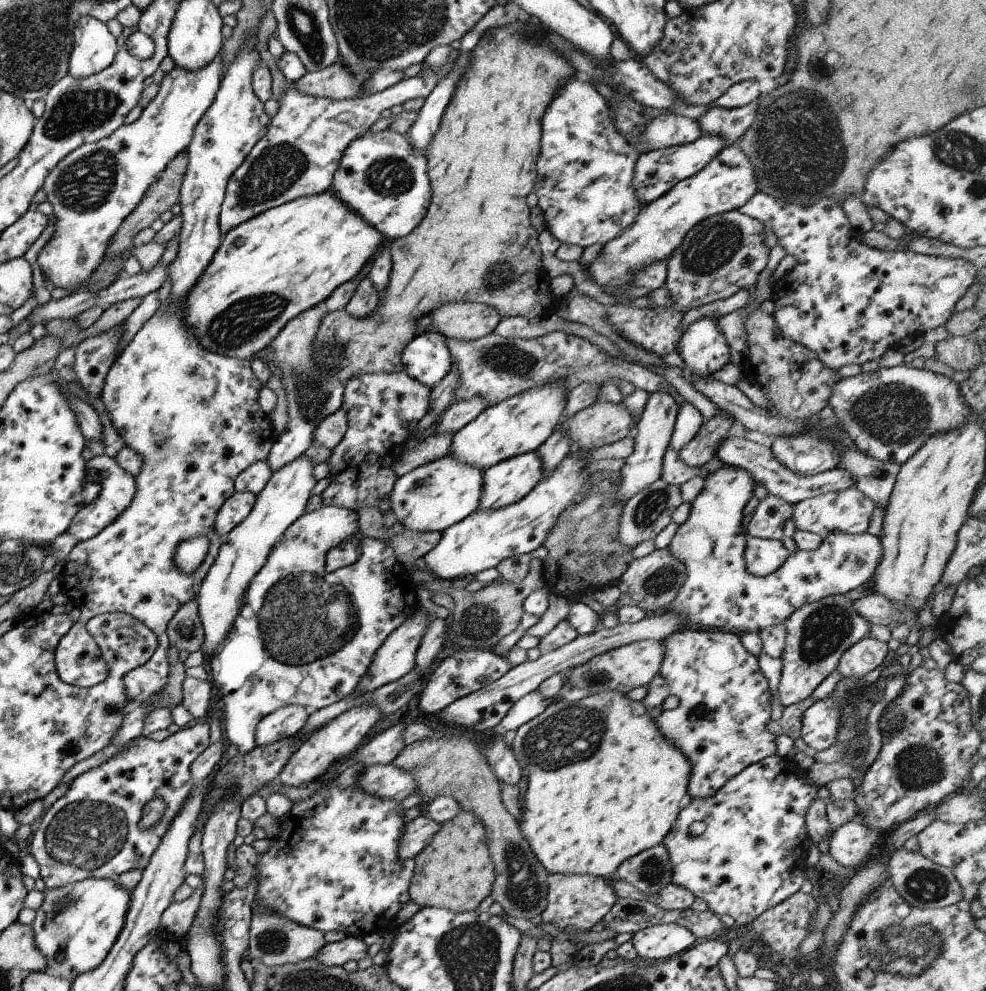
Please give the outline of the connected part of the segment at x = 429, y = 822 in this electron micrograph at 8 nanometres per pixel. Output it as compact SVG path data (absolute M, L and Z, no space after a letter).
M424 814L404 824L404 836L398 846L400 860L418 856L428 846L428 842L432 842L432 838L438 830L440 830L440 824Z

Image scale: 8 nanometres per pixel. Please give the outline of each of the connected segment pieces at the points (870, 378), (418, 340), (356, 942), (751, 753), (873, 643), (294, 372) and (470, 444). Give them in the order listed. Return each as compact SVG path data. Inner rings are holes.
M905 364L896 366L895 368L879 368L876 372L862 372L857 376L851 378L842 377L837 381L837 384L832 388L829 404L832 406L835 417L834 420L840 424L843 430L848 434L850 440L852 440L854 446L858 448L864 455L883 461L884 463L897 463L902 465L906 463L910 457L912 457L923 445L924 442L932 437L935 433L943 431L950 431L963 425L970 414L969 405L966 403L962 392L960 391L959 384L953 382L950 378L942 376L942 374L936 374L934 372L922 369L911 368L905 366Z
M433 329L416 335L402 350L400 358L406 372L430 389L454 366L447 338Z
M347 936L343 940L324 944L324 948L314 956L324 966L343 966L350 960L362 960L368 957L367 946L362 939Z
M684 628L662 642L665 658L658 675L648 685L648 693L642 702L664 739L680 749L691 763L693 774L688 786L688 799L710 797L748 766L776 754L776 737L766 728L771 708L769 682L761 672L758 658L749 654L740 636L733 633ZM668 696L676 696L680 702L671 712L664 712L664 701Z
M868 635L842 654L837 672L846 679L864 679L872 670L885 663L889 652L886 642Z
M325 301L316 304L310 310L304 310L302 314L292 318L284 326L284 330L280 330L280 334L272 340L271 346L268 346L266 351L271 351L274 354L274 364L280 366L281 381L286 388L289 416L287 427L275 439L267 456L268 466L270 466L272 474L276 470L280 470L282 466L286 466L286 464L294 462L296 458L307 454L307 449L314 445L312 440L314 440L314 432L318 424L342 406L345 385L336 378L330 378L330 374L322 372L312 358L314 336L320 328L322 318L325 318L328 313Z
M554 380L484 409L472 422L453 434L449 454L462 464L486 470L503 460L536 452L561 424L567 404L564 386L564 380Z

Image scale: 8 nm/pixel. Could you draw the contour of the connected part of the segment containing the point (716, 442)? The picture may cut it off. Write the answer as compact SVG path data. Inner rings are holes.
M724 409L703 423L698 435L681 450L679 458L687 466L699 468L717 456L720 444L727 438L735 422L734 416Z

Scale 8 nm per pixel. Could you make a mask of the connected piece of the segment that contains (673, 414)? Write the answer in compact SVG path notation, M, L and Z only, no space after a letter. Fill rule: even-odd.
M653 393L650 395L633 434L635 439L634 452L626 458L624 466L619 471L621 484L616 492L618 501L627 503L636 494L644 491L661 478L665 451L669 448L679 410L679 405L669 393Z

